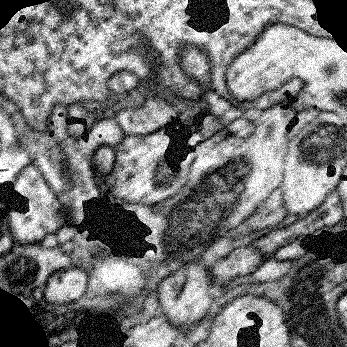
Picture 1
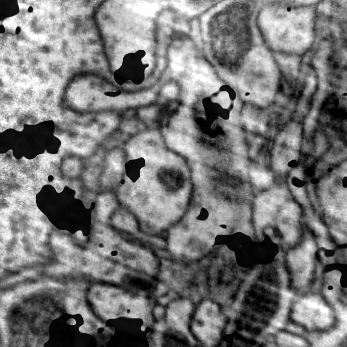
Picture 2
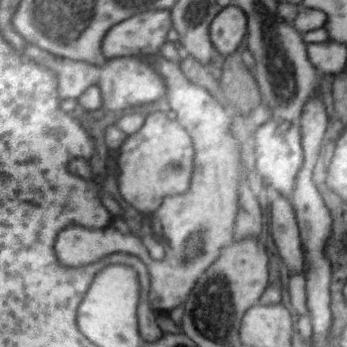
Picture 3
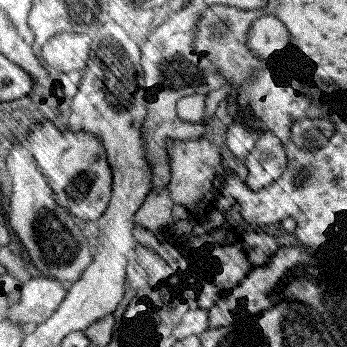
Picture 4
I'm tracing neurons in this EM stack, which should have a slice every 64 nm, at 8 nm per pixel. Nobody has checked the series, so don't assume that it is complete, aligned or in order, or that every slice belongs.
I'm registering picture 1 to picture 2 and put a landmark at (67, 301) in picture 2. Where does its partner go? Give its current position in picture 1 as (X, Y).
(8, 153)

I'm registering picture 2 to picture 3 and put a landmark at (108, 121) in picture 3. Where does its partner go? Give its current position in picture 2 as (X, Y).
(101, 217)

